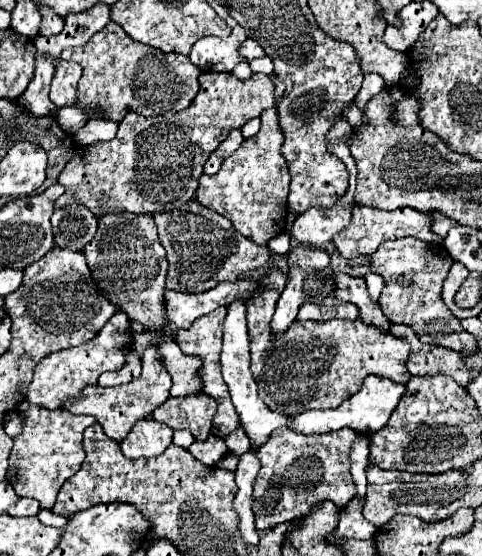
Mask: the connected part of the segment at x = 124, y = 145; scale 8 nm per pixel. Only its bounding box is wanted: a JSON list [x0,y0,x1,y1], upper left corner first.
[54,72,274,218]

